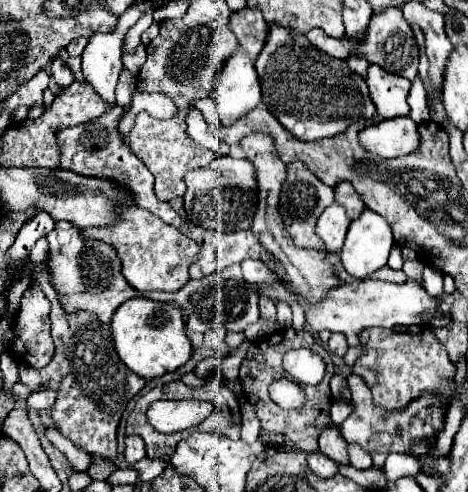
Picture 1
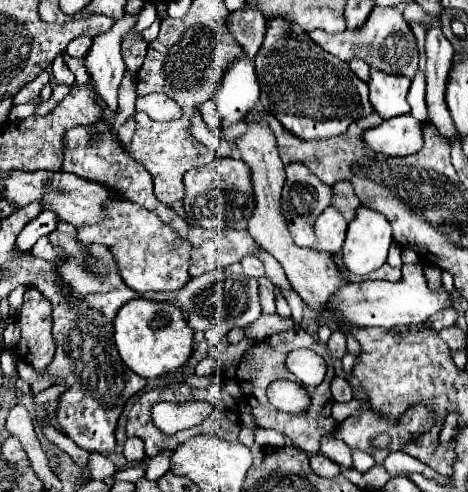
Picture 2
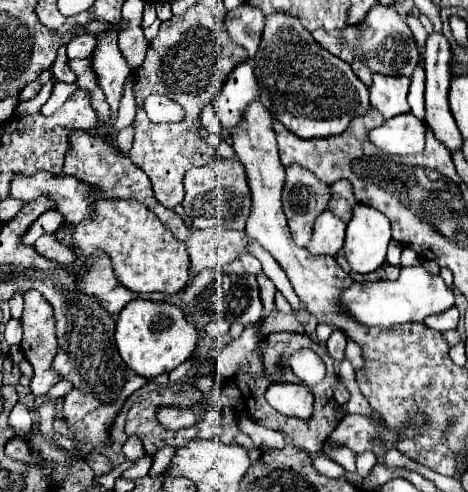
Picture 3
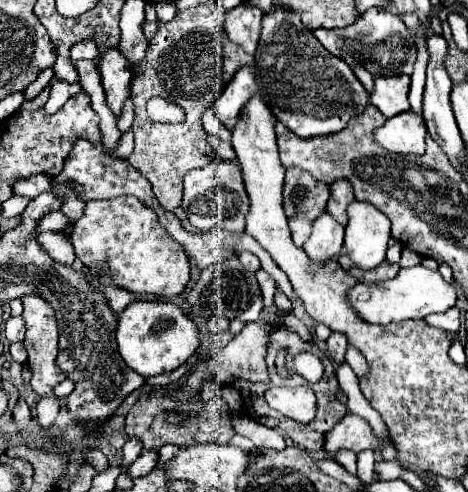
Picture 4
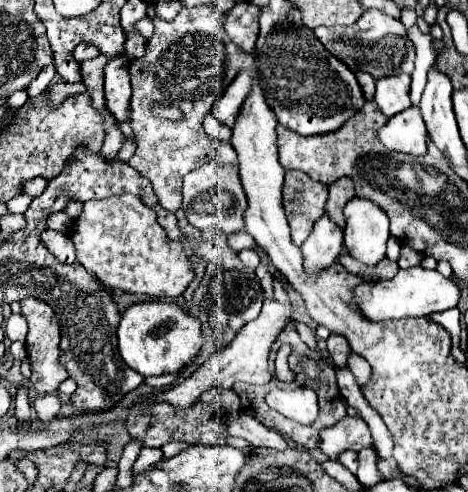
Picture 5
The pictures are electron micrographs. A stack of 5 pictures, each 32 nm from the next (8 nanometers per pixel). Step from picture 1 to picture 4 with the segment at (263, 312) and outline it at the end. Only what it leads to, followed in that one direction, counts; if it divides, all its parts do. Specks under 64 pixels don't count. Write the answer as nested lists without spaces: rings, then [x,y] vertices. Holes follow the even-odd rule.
[[[262,268],[256,272],[256,279],[260,286],[264,306],[271,306],[274,303],[274,295],[276,292],[274,280]]]

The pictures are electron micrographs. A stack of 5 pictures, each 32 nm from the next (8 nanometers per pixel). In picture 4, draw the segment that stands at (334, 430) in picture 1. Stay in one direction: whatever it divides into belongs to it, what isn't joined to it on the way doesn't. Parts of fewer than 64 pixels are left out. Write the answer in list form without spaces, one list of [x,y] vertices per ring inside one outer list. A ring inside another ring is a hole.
[[[340,450],[334,460],[338,460],[350,474],[356,474],[356,452],[352,450]]]

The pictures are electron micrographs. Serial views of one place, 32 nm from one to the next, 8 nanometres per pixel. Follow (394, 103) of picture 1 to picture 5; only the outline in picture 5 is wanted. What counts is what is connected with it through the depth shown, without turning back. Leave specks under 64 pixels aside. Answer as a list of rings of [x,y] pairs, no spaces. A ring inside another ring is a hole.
[[[398,74],[398,76],[378,80],[374,102],[380,106],[380,110],[388,118],[410,108],[412,106],[412,102],[410,102],[410,76]]]

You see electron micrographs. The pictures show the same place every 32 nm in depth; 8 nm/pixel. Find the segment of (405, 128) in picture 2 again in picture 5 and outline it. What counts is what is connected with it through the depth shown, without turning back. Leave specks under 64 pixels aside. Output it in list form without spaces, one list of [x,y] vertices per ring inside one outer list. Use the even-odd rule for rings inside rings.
[[[416,106],[392,116],[388,124],[380,130],[380,142],[394,152],[404,152],[412,156],[424,156],[428,150],[428,130],[424,128],[424,118]]]

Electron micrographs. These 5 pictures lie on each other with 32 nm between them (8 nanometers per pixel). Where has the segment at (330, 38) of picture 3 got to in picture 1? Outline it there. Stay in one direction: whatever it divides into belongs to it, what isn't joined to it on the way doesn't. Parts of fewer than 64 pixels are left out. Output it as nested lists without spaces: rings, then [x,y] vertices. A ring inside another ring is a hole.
[[[386,8],[380,14],[372,14],[372,20],[370,20],[368,30],[364,34],[364,40],[362,38],[350,38],[348,34],[344,34],[340,38],[332,38],[332,36],[326,36],[324,32],[320,32],[316,28],[310,30],[306,34],[306,38],[312,40],[312,44],[316,48],[320,48],[322,52],[326,52],[330,56],[336,56],[336,58],[342,58],[342,60],[350,58],[352,54],[364,54],[368,64],[376,64],[376,66],[384,68],[386,72],[404,76],[408,80],[414,80],[416,74],[418,74],[418,46],[416,46],[416,38],[412,34],[412,28],[404,20],[400,8]]]

